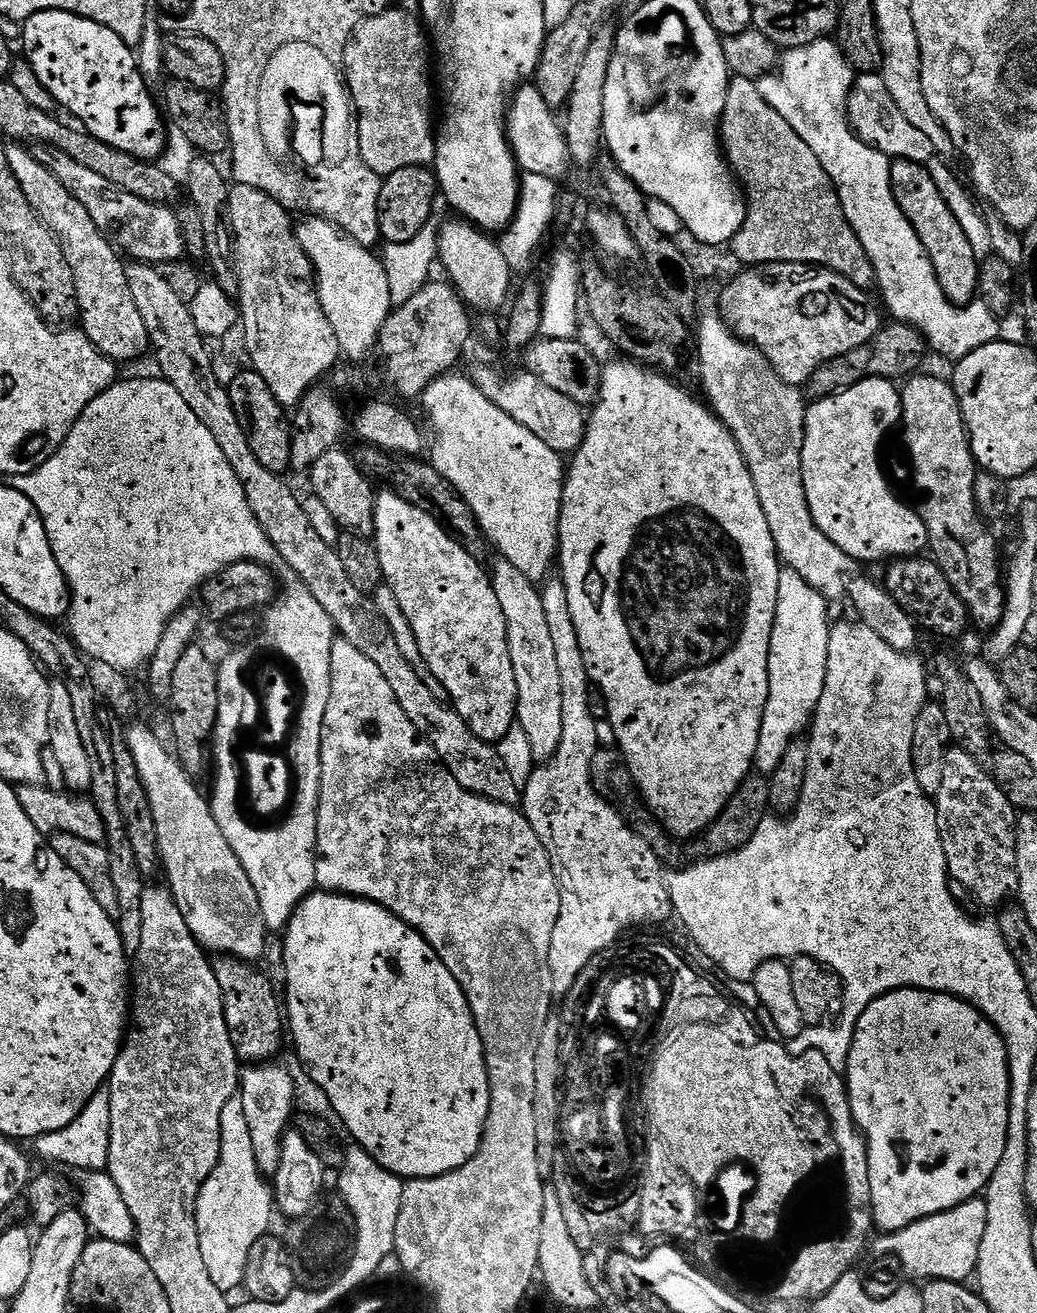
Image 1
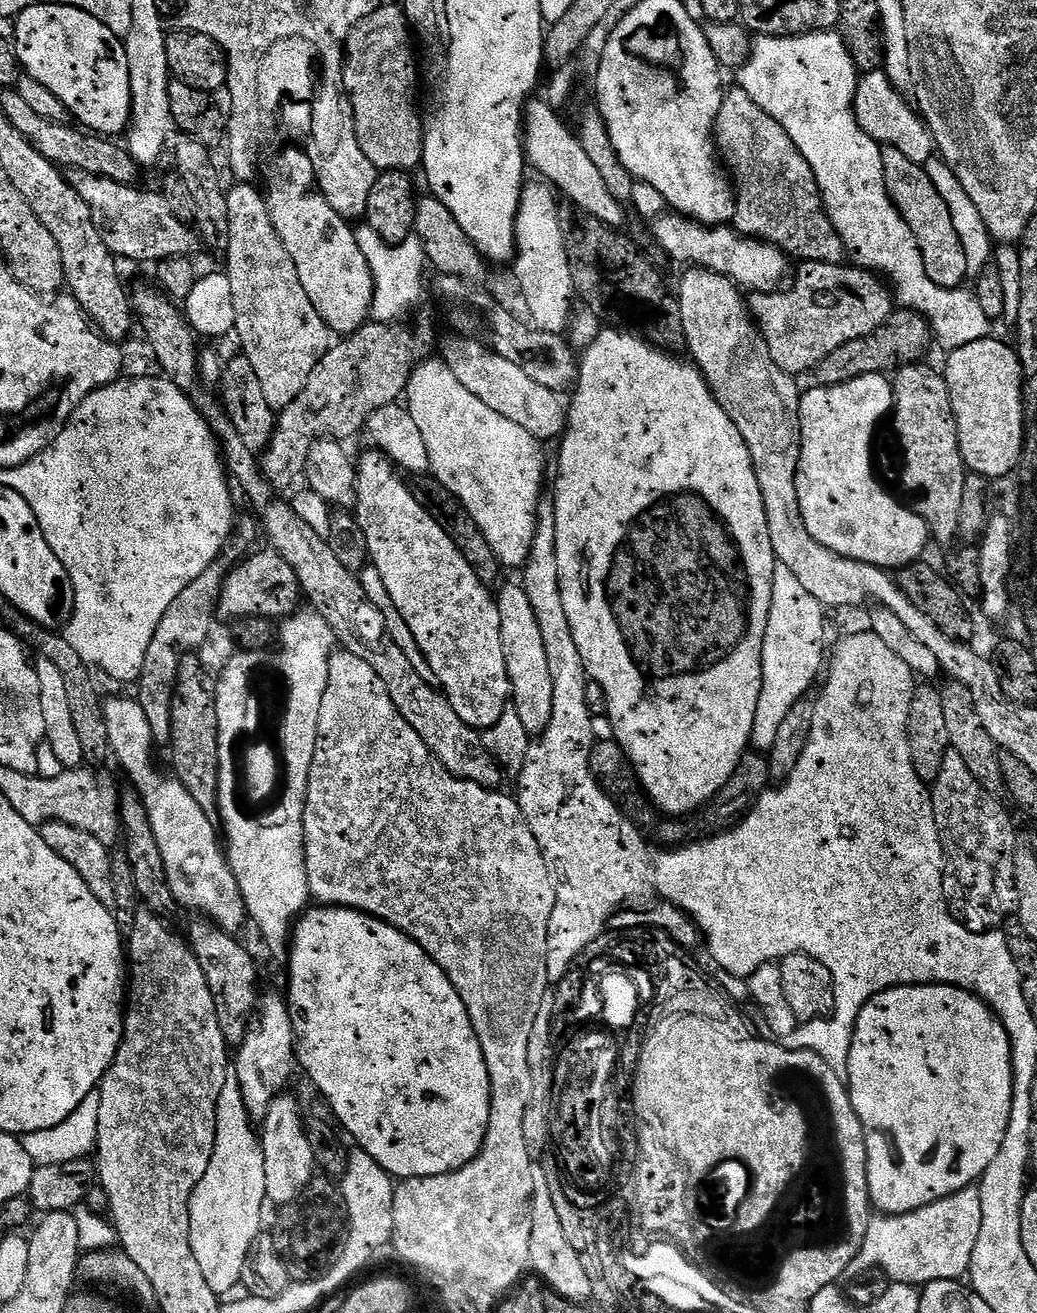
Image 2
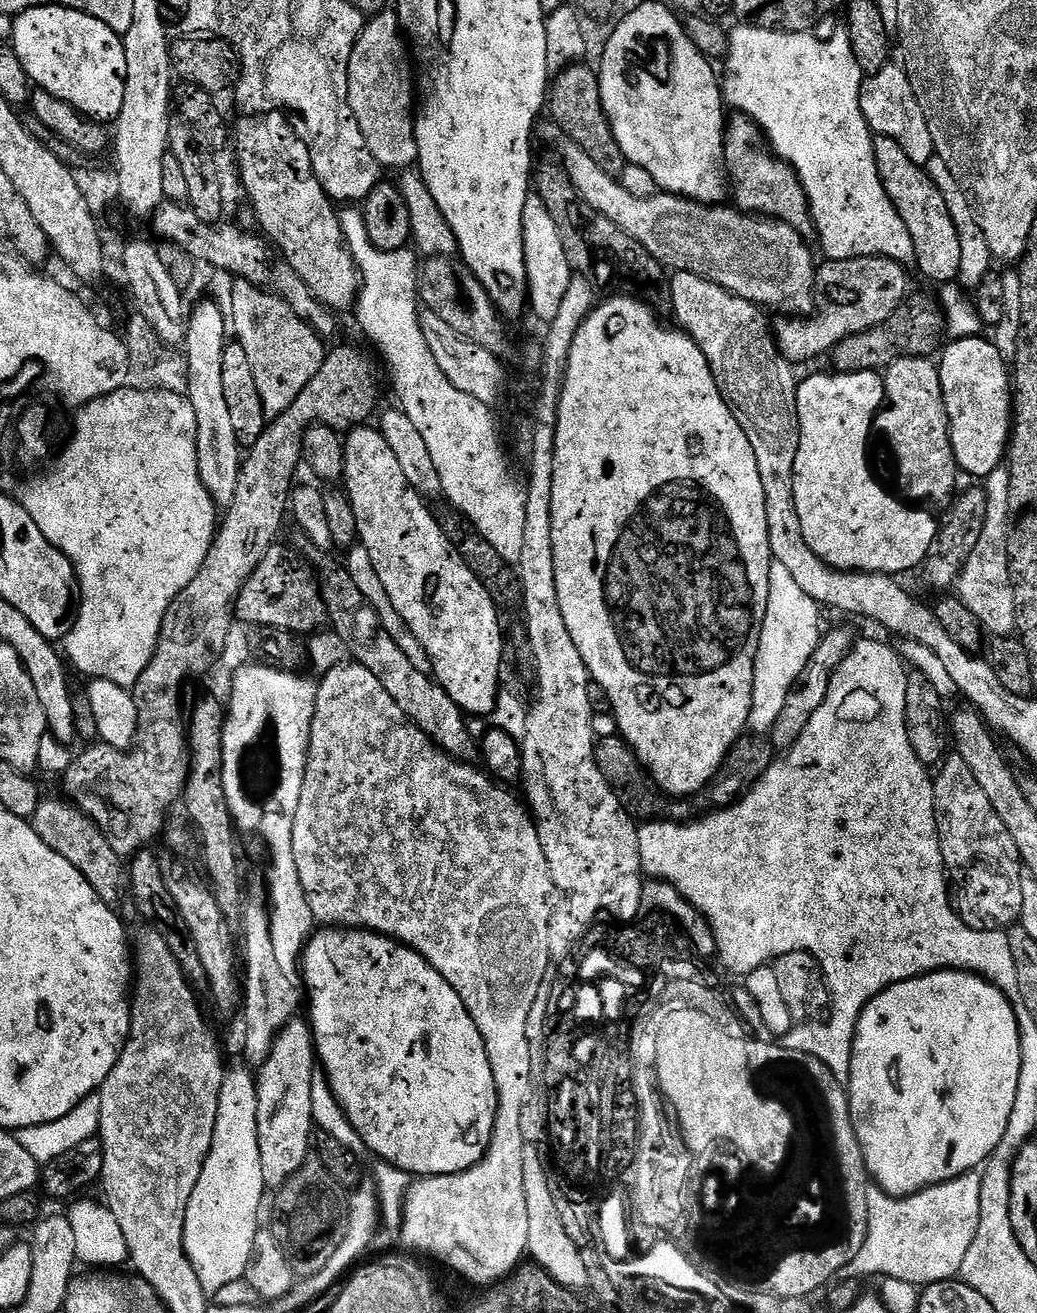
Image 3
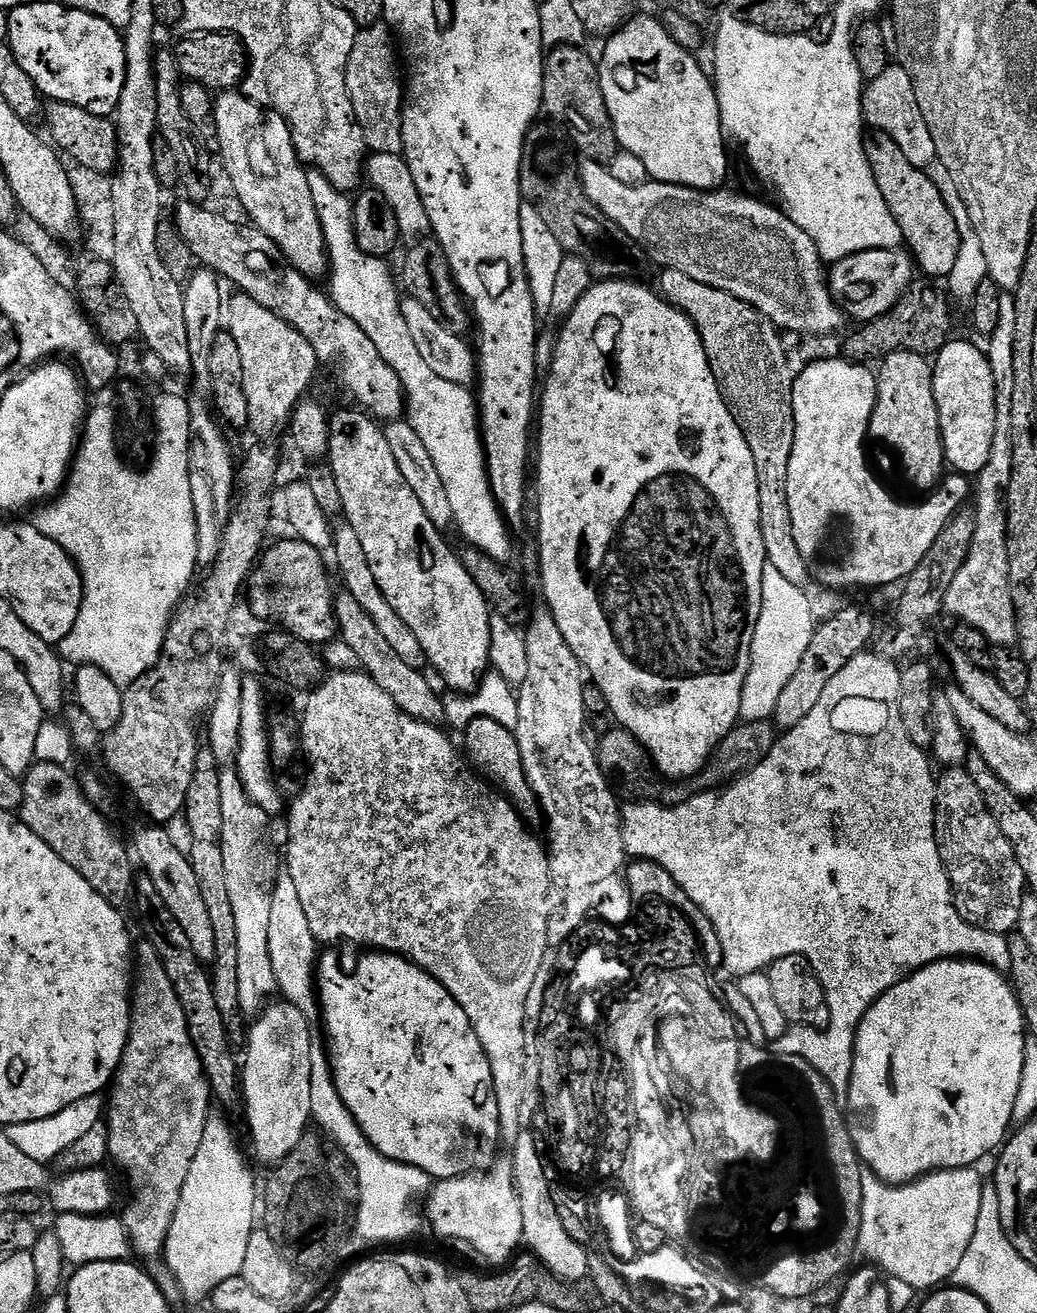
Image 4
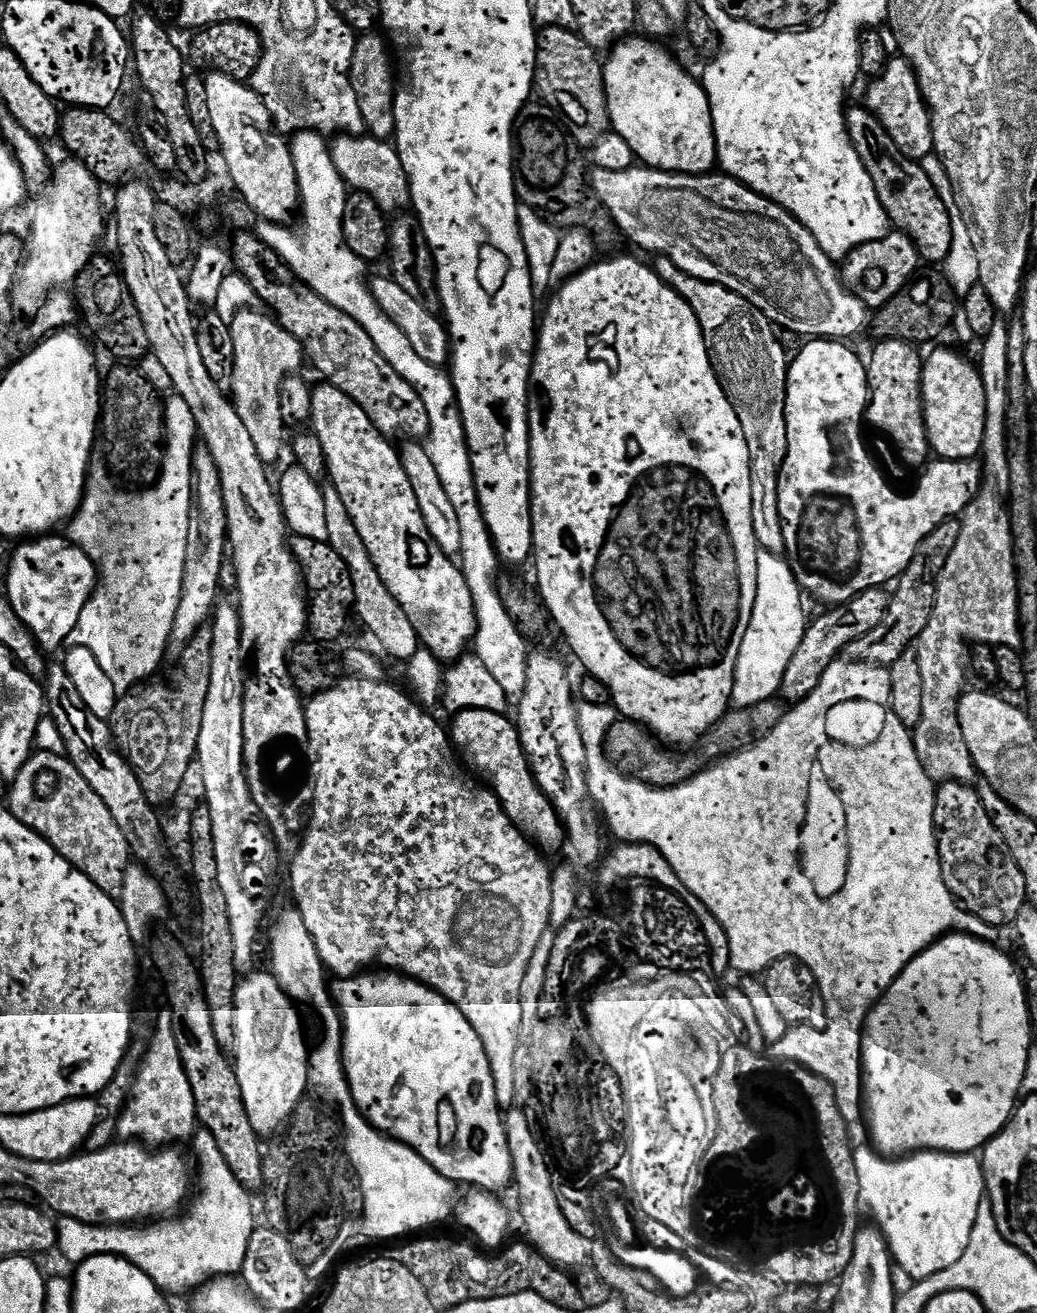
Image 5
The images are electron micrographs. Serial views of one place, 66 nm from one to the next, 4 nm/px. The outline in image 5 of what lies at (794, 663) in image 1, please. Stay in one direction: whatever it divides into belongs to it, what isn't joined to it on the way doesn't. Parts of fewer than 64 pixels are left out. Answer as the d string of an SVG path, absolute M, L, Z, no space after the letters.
M763 550L758 552L757 558L758 594L750 626L742 638L740 657L734 674L732 704L736 708L756 707L773 699L781 691L786 668L790 666L790 660L794 658L794 652L798 650L804 631L810 623L809 617L804 617L805 597L796 575L792 573L791 563L777 553Z

